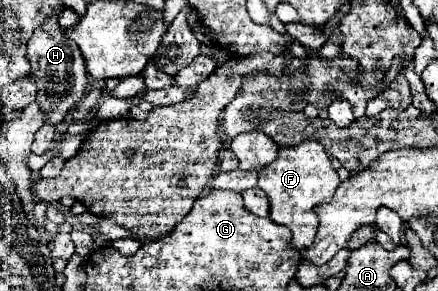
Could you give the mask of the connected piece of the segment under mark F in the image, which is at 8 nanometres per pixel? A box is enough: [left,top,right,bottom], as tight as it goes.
[258,140,340,250]

